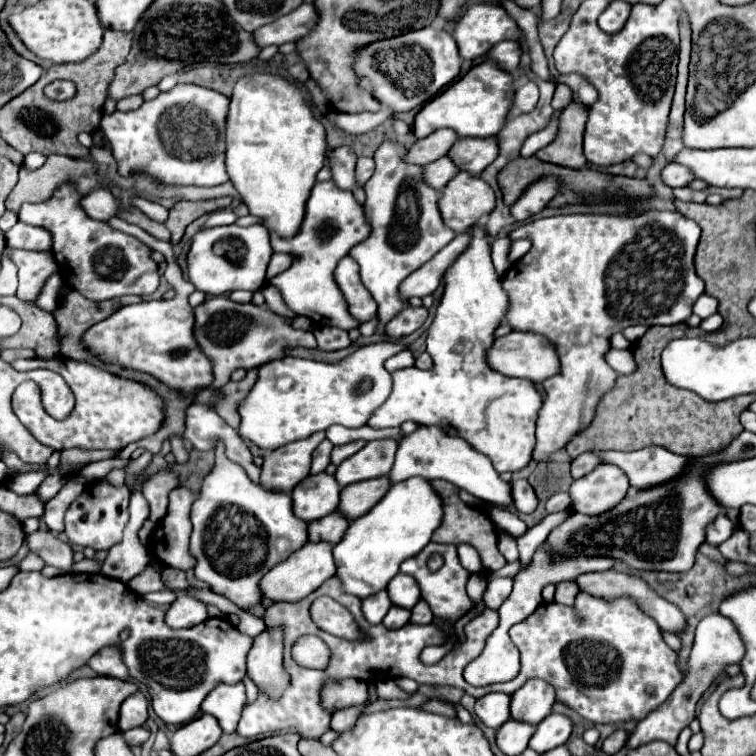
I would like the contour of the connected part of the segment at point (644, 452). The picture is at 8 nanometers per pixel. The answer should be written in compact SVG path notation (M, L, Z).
M644 447L640 451L592 451L598 455L604 463L612 463L622 467L622 471L628 475L630 485L634 489L650 489L656 485L668 483L670 479L676 479L686 471L690 465L690 457L674 455L668 449L662 447Z

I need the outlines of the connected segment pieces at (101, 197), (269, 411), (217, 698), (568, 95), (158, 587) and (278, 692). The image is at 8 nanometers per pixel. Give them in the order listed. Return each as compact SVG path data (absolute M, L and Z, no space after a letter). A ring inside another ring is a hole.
M96 189L94 193L82 199L82 209L84 213L88 213L88 217L106 221L116 215L116 199L110 195L110 191Z
M382 341L360 347L338 363L284 357L262 365L252 393L240 405L242 423L238 433L264 451L272 451L292 441L306 439L316 431L326 431L334 423L344 427L366 425L370 413L388 399L392 389L392 379L384 369L384 361L402 349L402 345ZM364 377L370 377L374 385L368 393L356 395L356 385Z
M244 683L238 685L218 685L204 701L202 711L216 717L222 733L234 733L240 721L240 711L246 703Z
M558 83L558 85L556 85L556 91L554 91L554 99L552 99L552 109L554 109L554 111L560 111L560 109L564 109L570 101L572 101L572 91L568 89L568 85Z
M151 563L138 577L134 577L132 581L129 581L127 585L140 596L167 589L161 579L161 574L152 567Z
M266 629L254 639L246 657L248 677L258 687L260 695L280 699L290 685L290 675L282 665L282 633L280 629Z

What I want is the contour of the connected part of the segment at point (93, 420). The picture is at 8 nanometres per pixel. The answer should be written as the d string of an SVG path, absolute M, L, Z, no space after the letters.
M52 357L52 359L16 359L12 363L18 371L30 371L30 369L50 369L60 373L66 383L70 385L76 407L74 411L58 421L48 415L41 403L41 392L36 384L26 382L16 388L12 395L12 409L14 415L20 419L20 423L42 443L56 451L62 449L112 449L120 451L128 443L140 441L148 435L154 435L164 427L166 419L166 403L164 399L148 385L140 385L138 381L124 379L118 375L112 375L110 371L104 371L96 365L90 365L86 361L76 361L68 357Z

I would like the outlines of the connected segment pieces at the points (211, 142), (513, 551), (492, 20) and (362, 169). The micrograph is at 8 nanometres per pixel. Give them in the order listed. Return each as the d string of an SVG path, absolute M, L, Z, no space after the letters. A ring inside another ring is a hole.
M186 83L186 85L176 85L174 89L170 89L170 91L166 91L166 93L160 93L156 99L142 103L142 105L140 105L138 109L134 109L134 111L126 111L126 113L114 111L112 115L104 115L102 121L100 121L100 129L104 131L104 135L106 135L106 131L108 131L108 141L110 141L108 145L110 145L112 153L114 153L114 159L118 161L118 171L120 171L120 175L126 175L126 173L130 173L132 169L138 169L138 171L144 171L144 173L148 173L148 175L154 175L154 177L160 179L162 183L214 187L214 185L222 185L220 181L224 181L224 183L228 181L228 173L226 173L226 167L224 167L224 149L226 149L224 131L226 131L226 115L228 115L228 99L226 99L222 93L216 93L216 91L210 91L210 89L206 89L206 87L198 87L198 85Z
M500 533L498 537L498 549L500 553L508 559L508 561L516 561L518 559L518 549L516 549L516 539L508 533Z
M478 3L464 9L452 37L462 59L478 59L498 41L520 41L522 31L502 5Z
M360 157L356 165L356 183L358 187L364 187L364 183L372 177L374 173L374 161L370 157Z

